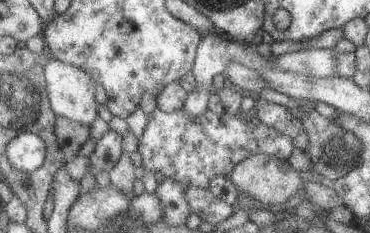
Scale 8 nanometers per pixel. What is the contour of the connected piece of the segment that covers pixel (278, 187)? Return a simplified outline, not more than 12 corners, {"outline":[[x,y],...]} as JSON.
{"outline":[[258,154],[234,168],[240,191],[281,209],[306,180],[278,156]]}

